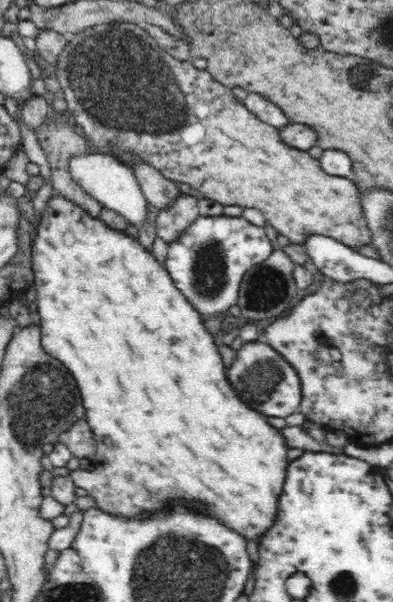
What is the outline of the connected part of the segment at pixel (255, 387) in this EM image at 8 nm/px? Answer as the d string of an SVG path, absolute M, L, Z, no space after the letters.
M264 341L246 342L237 351L233 364L226 369L231 385L241 393L241 401L251 409L269 417L289 417L299 412L301 405L301 380L297 371L279 352Z

